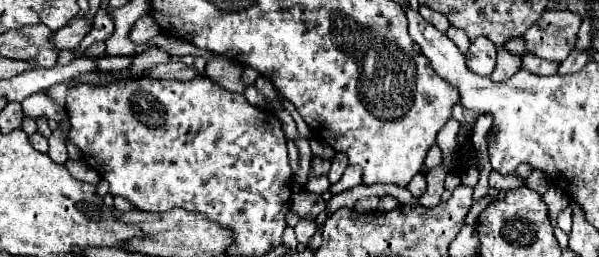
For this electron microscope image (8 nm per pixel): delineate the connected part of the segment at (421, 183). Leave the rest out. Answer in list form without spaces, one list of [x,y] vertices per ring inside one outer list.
[[[424,173],[414,175],[414,179],[408,183],[408,191],[410,191],[414,197],[420,197],[420,195],[426,191],[426,179],[424,179]]]

